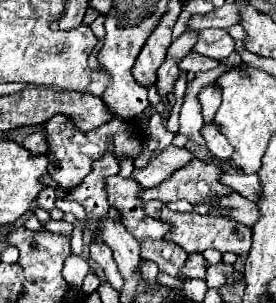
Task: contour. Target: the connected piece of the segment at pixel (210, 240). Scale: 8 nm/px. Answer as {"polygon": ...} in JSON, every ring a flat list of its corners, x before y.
{"polygon":[[161,200,147,202,145,212,147,212,147,216,155,216,157,220,169,222,173,226,173,230,165,236,165,240,179,244,187,252,203,252,207,248,215,248,219,252,233,252,237,256,243,256,251,250,253,228,239,224,237,220,231,220,227,216,201,216,197,212,173,212]]}

